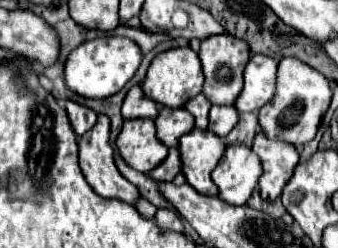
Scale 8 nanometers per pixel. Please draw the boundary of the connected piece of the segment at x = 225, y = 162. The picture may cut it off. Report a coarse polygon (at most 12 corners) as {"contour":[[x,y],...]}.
{"contour":[[245,142],[227,144],[211,172],[219,198],[247,204],[259,158]]}

